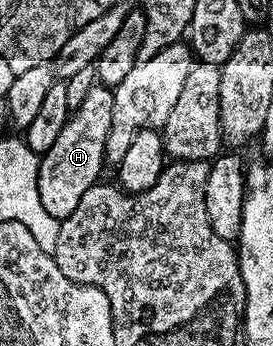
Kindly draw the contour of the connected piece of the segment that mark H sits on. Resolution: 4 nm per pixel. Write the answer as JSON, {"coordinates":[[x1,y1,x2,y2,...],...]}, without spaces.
{"coordinates":[[102,85,89,89,81,105,73,108,65,121,65,129,57,136,57,142,41,156,37,173,37,193,41,193,41,209,49,217,62,220,77,209,81,197,93,184,100,182,99,175,105,168,105,137,109,137,109,124,113,122,114,90]]}

